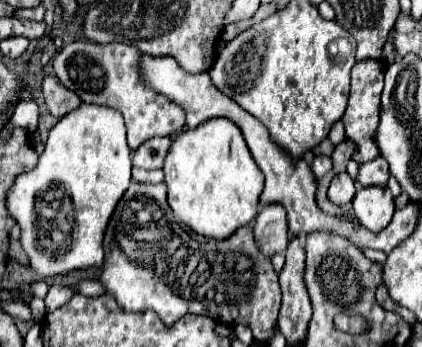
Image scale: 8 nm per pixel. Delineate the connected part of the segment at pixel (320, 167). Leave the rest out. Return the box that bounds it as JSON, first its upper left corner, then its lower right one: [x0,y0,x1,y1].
[311,155,333,177]

